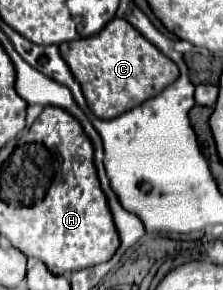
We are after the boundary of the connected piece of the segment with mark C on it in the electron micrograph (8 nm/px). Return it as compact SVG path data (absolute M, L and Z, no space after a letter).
M113 18L99 34L65 42L59 50L75 80L81 84L89 108L99 118L115 118L143 104L151 96L157 96L179 78L177 64L163 56L157 46L153 46L123 18Z

